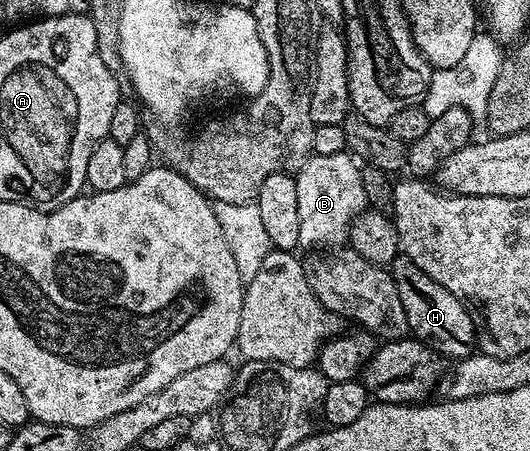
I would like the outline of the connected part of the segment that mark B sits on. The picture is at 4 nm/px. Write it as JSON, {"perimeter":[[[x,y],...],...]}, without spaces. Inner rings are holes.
{"perimeter":[[[312,154],[295,175],[297,217],[301,221],[300,248],[339,249],[348,242],[352,221],[362,211],[368,210],[365,185],[361,185],[362,176],[360,164],[350,154]]]}

